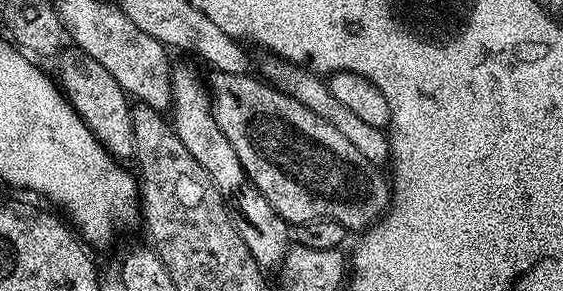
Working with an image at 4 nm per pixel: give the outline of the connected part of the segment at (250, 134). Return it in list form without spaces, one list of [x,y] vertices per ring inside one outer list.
[[[210,72],[207,77],[207,88],[209,96],[213,102],[213,114],[219,123],[219,127],[223,131],[223,135],[229,142],[231,147],[235,147],[235,155],[239,155],[239,163],[243,163],[243,167],[247,171],[247,175],[252,179],[253,186],[260,191],[267,199],[267,203],[271,203],[271,207],[275,207],[275,211],[288,221],[290,226],[302,225],[308,221],[315,219],[333,219],[335,223],[339,223],[346,231],[364,231],[370,225],[381,220],[383,216],[383,205],[381,209],[381,201],[388,202],[391,197],[391,189],[381,178],[382,170],[378,166],[371,164],[367,159],[363,159],[363,155],[359,155],[359,151],[355,151],[355,147],[345,136],[339,131],[335,131],[335,127],[331,127],[331,123],[327,123],[327,119],[319,119],[319,115],[315,115],[315,111],[311,111],[307,107],[303,107],[303,103],[299,103],[294,97],[288,97],[286,93],[273,85],[266,83],[264,80],[251,77],[248,72],[231,75],[230,73]]]

